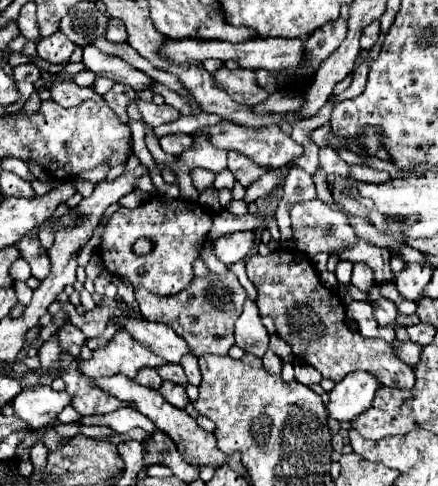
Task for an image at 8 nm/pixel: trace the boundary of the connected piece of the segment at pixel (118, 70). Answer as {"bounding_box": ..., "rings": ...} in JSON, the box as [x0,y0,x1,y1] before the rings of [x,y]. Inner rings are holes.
{"bounding_box":[82,46,152,92],"rings":[[[86,46],[84,48],[82,62],[96,76],[106,76],[106,78],[112,78],[114,82],[128,84],[136,92],[140,92],[146,86],[150,88],[150,84],[152,84],[152,78],[148,78],[144,72],[138,72],[136,68],[132,68],[130,64],[126,64],[124,60],[120,60],[116,56],[100,52],[96,46]]]}

